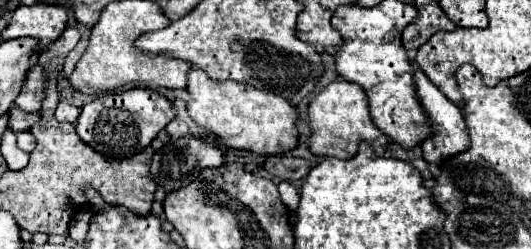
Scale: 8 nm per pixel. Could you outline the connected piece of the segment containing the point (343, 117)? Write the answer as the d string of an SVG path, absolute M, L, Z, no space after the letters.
M337 79L323 87L319 95L309 103L307 123L311 129L309 151L317 157L349 159L355 155L359 141L367 141L377 153L383 153L387 143L387 137L371 123L367 115L367 95L363 95L363 91L355 87L355 83L347 83L343 79Z

